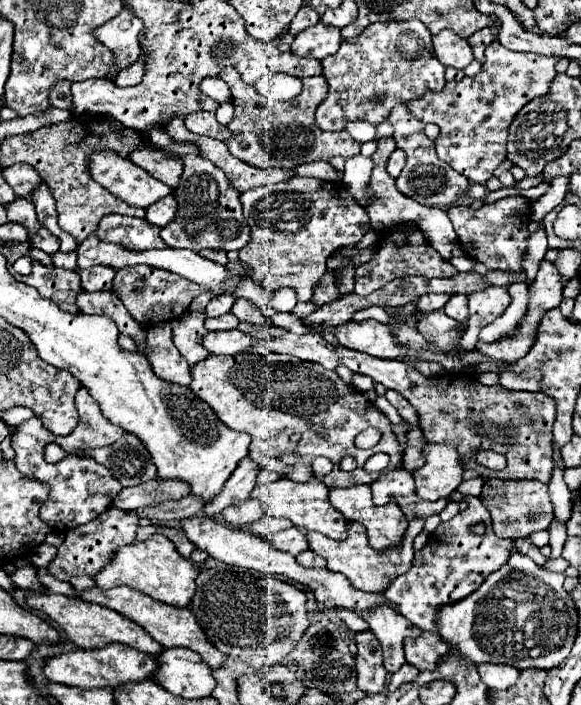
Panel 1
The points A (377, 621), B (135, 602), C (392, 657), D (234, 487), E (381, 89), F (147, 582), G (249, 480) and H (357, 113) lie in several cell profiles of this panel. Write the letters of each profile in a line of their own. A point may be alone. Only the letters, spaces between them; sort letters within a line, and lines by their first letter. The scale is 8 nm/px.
A C
B
D G
E H
F

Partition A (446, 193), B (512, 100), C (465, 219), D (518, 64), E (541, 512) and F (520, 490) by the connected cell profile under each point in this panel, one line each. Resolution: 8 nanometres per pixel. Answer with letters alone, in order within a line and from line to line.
A
B D
C
E F

